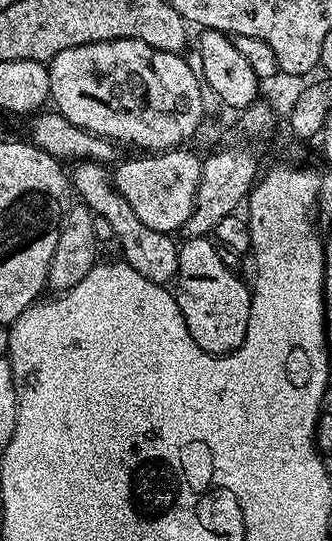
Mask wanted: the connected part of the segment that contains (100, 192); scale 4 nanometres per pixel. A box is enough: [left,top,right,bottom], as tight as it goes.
[69,161,179,284]

